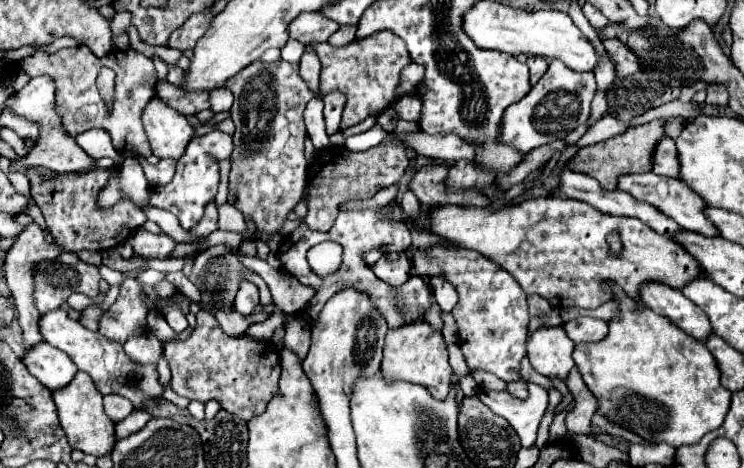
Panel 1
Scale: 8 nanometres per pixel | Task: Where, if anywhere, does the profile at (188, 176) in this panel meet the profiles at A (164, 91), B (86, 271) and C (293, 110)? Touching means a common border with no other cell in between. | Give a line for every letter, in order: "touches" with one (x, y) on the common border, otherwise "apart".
A: apart
B: apart
C: touches (232, 147)

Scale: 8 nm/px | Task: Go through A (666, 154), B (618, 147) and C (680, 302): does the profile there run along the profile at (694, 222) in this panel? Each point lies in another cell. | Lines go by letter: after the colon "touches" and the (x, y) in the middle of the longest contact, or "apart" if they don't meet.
A: touches (663, 175)
B: touches (630, 173)
C: apart

